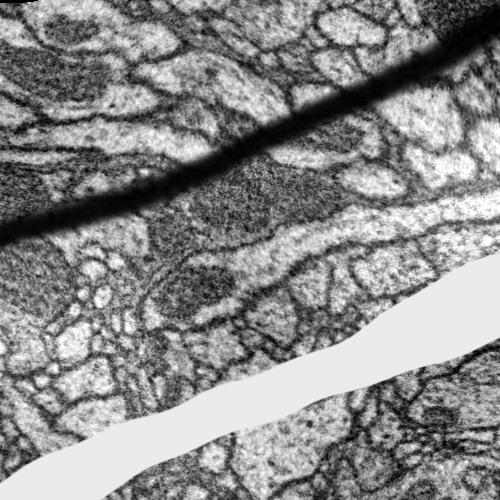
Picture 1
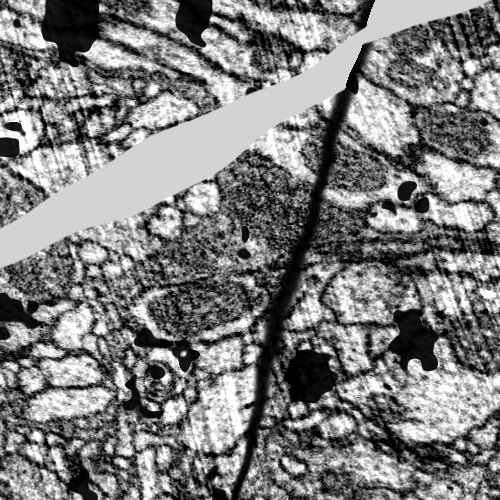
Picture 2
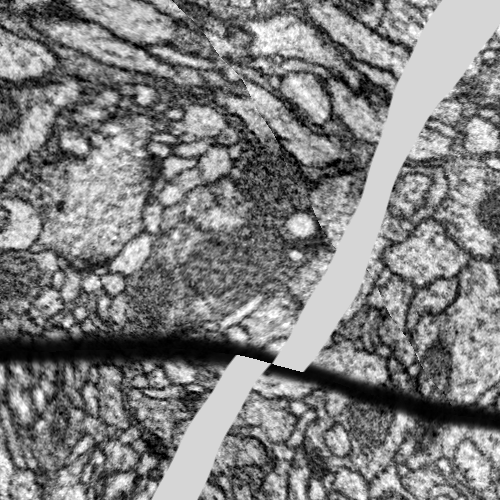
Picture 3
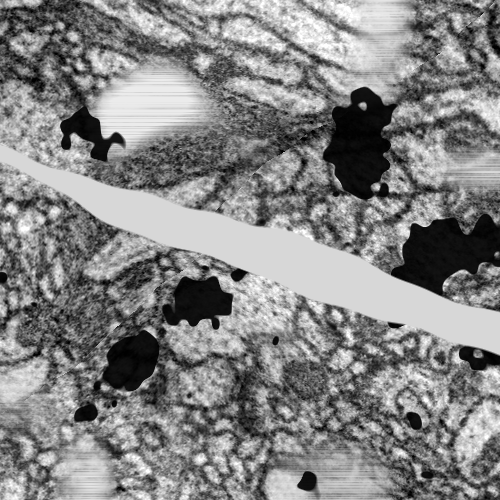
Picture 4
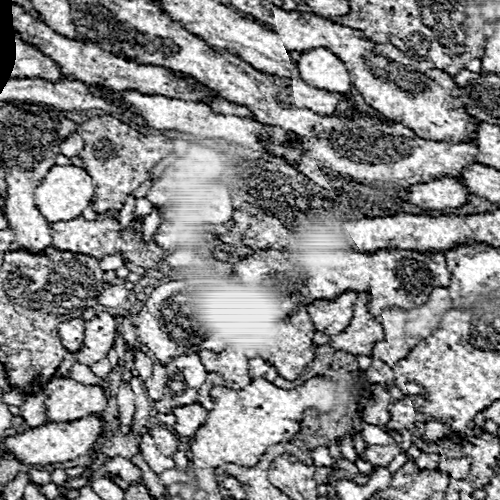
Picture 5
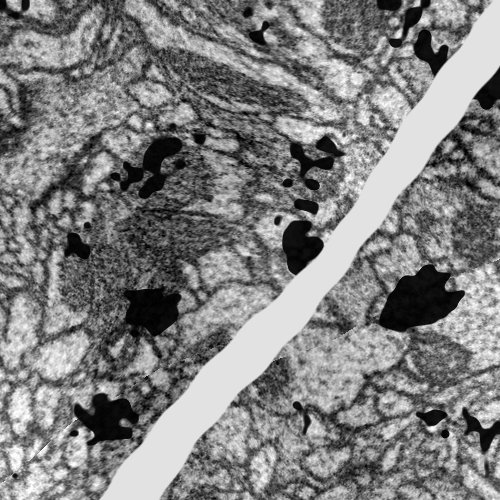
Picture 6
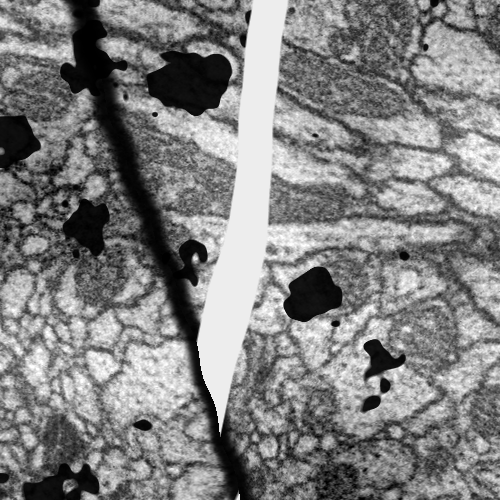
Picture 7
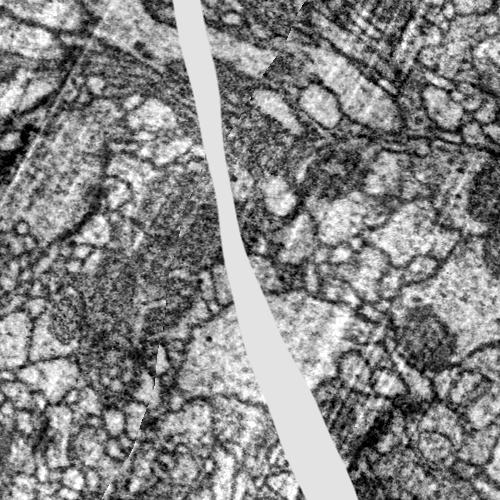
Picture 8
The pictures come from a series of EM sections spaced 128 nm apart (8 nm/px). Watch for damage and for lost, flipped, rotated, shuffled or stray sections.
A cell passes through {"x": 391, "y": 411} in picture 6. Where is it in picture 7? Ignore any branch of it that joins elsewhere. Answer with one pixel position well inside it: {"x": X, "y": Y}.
{"x": 277, "y": 421}

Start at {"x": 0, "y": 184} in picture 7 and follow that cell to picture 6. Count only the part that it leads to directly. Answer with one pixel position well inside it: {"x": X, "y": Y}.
{"x": 71, "y": 115}

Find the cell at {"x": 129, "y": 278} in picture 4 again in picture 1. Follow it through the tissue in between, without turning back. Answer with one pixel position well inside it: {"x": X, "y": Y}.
{"x": 215, "y": 347}

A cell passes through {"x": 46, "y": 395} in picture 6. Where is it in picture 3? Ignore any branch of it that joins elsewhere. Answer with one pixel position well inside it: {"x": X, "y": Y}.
{"x": 111, "y": 399}

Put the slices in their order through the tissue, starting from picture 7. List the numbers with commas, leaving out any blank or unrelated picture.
7, 5, 2, 1, 4, 3, 8, 6

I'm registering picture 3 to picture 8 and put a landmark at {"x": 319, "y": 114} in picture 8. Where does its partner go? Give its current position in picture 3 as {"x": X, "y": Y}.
{"x": 310, "y": 120}

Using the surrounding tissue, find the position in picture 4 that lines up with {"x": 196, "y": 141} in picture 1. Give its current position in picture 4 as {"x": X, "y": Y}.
{"x": 115, "y": 21}

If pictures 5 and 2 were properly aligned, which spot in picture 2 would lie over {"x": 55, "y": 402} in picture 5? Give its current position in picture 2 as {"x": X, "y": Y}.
{"x": 38, "y": 378}

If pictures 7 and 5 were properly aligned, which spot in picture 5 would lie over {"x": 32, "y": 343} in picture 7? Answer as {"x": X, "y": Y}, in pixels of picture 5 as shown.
{"x": 118, "y": 390}

